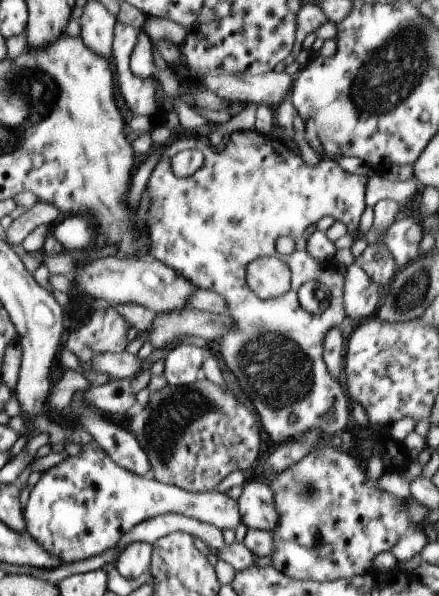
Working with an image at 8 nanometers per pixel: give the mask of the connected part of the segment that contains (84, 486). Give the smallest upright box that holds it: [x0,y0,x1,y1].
[23,440,241,565]

